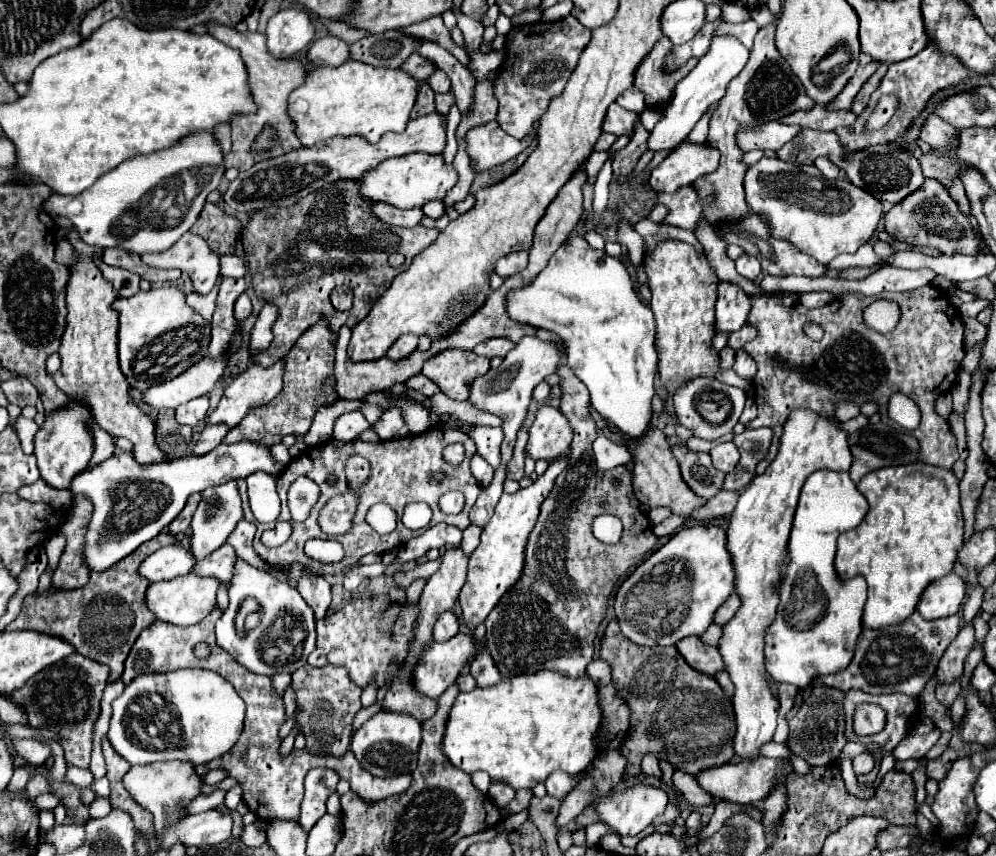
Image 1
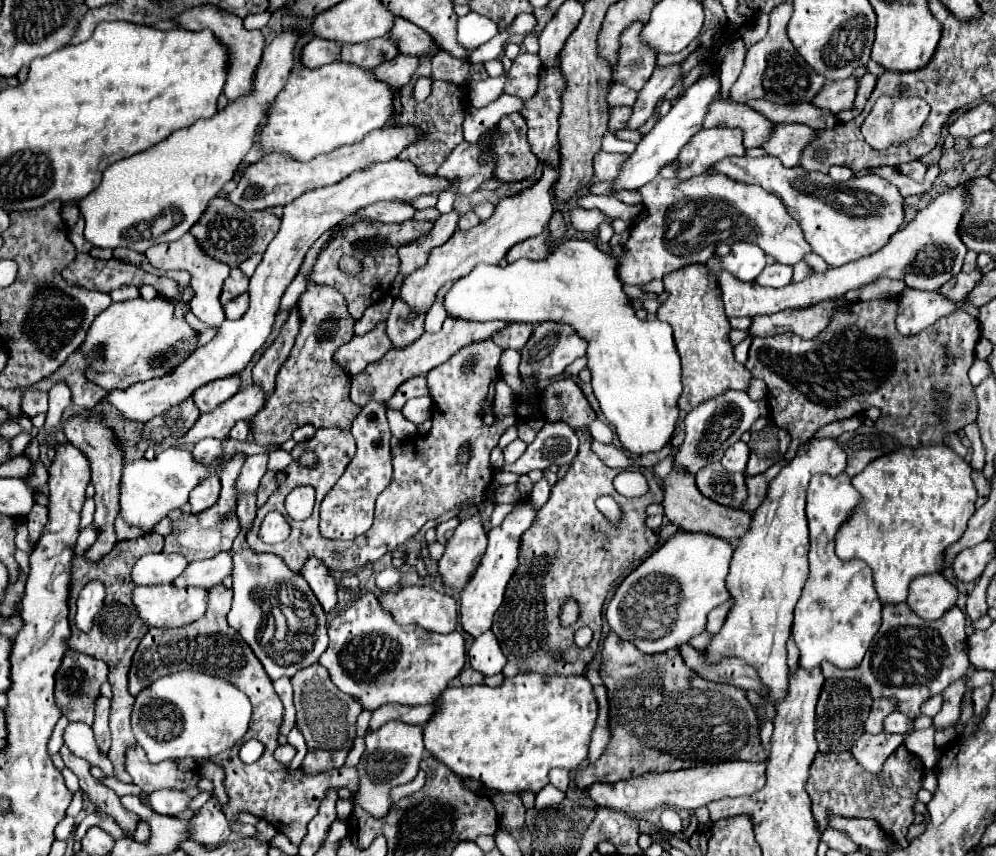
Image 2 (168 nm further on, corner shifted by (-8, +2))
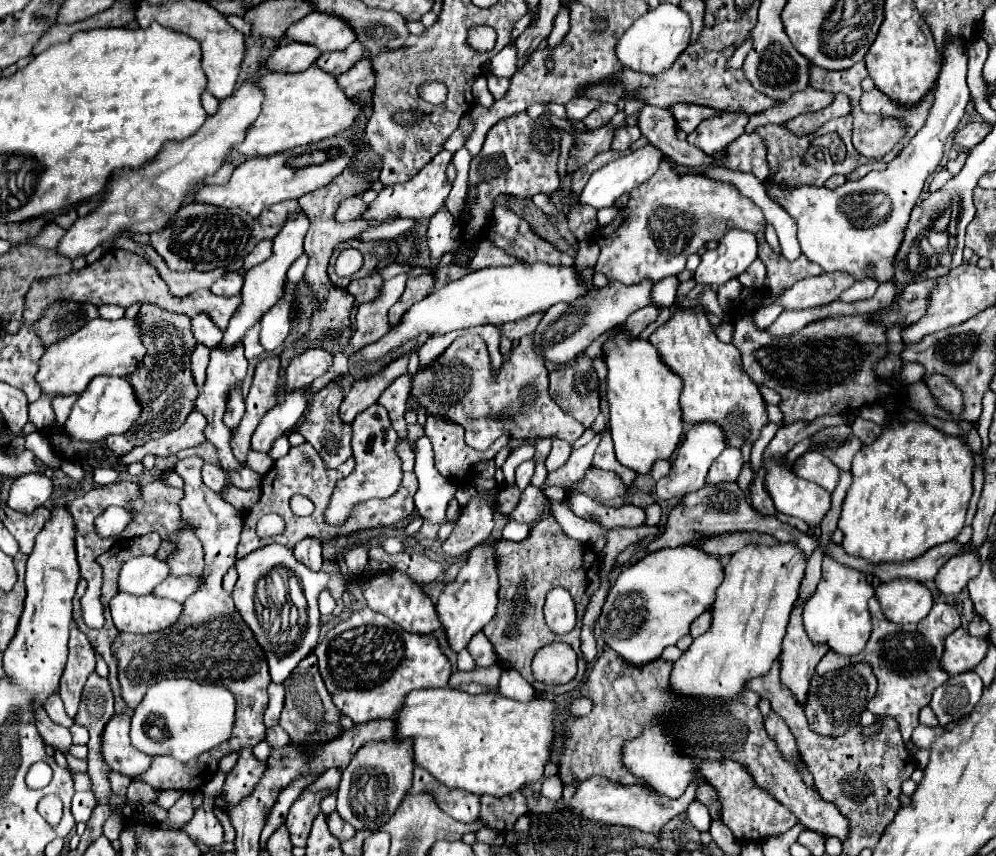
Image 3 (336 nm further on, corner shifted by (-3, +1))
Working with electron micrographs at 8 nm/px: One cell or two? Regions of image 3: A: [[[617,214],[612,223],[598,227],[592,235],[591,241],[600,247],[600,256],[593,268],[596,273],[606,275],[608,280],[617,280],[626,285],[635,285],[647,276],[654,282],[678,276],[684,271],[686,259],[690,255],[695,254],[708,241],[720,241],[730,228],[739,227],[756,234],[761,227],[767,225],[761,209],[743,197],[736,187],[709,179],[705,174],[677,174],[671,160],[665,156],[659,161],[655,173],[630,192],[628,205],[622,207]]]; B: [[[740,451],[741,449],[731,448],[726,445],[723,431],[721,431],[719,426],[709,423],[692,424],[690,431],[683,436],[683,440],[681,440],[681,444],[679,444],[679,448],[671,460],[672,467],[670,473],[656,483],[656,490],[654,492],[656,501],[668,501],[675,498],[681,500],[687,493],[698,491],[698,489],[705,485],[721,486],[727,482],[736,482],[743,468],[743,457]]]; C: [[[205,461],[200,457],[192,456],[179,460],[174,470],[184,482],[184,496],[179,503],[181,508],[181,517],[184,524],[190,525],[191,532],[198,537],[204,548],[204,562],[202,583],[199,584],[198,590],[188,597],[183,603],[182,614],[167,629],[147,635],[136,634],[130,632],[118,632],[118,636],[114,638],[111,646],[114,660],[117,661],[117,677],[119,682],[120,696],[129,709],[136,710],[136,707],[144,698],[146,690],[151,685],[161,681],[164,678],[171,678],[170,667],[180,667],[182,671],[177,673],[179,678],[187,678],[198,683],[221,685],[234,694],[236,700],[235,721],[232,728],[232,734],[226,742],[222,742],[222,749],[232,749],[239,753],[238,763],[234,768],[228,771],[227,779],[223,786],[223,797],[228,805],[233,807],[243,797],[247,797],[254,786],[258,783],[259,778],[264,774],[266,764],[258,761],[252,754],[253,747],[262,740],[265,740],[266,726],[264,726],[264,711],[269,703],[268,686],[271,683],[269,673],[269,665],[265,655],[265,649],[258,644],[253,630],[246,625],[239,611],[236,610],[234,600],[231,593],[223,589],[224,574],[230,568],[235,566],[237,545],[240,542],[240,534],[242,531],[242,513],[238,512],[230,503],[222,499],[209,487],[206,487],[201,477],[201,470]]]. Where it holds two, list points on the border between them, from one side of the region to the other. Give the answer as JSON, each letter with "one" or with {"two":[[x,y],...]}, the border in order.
{"A":"one","B":{"two":[[727,446],[711,463],[705,474],[705,484]]},"C":"one"}

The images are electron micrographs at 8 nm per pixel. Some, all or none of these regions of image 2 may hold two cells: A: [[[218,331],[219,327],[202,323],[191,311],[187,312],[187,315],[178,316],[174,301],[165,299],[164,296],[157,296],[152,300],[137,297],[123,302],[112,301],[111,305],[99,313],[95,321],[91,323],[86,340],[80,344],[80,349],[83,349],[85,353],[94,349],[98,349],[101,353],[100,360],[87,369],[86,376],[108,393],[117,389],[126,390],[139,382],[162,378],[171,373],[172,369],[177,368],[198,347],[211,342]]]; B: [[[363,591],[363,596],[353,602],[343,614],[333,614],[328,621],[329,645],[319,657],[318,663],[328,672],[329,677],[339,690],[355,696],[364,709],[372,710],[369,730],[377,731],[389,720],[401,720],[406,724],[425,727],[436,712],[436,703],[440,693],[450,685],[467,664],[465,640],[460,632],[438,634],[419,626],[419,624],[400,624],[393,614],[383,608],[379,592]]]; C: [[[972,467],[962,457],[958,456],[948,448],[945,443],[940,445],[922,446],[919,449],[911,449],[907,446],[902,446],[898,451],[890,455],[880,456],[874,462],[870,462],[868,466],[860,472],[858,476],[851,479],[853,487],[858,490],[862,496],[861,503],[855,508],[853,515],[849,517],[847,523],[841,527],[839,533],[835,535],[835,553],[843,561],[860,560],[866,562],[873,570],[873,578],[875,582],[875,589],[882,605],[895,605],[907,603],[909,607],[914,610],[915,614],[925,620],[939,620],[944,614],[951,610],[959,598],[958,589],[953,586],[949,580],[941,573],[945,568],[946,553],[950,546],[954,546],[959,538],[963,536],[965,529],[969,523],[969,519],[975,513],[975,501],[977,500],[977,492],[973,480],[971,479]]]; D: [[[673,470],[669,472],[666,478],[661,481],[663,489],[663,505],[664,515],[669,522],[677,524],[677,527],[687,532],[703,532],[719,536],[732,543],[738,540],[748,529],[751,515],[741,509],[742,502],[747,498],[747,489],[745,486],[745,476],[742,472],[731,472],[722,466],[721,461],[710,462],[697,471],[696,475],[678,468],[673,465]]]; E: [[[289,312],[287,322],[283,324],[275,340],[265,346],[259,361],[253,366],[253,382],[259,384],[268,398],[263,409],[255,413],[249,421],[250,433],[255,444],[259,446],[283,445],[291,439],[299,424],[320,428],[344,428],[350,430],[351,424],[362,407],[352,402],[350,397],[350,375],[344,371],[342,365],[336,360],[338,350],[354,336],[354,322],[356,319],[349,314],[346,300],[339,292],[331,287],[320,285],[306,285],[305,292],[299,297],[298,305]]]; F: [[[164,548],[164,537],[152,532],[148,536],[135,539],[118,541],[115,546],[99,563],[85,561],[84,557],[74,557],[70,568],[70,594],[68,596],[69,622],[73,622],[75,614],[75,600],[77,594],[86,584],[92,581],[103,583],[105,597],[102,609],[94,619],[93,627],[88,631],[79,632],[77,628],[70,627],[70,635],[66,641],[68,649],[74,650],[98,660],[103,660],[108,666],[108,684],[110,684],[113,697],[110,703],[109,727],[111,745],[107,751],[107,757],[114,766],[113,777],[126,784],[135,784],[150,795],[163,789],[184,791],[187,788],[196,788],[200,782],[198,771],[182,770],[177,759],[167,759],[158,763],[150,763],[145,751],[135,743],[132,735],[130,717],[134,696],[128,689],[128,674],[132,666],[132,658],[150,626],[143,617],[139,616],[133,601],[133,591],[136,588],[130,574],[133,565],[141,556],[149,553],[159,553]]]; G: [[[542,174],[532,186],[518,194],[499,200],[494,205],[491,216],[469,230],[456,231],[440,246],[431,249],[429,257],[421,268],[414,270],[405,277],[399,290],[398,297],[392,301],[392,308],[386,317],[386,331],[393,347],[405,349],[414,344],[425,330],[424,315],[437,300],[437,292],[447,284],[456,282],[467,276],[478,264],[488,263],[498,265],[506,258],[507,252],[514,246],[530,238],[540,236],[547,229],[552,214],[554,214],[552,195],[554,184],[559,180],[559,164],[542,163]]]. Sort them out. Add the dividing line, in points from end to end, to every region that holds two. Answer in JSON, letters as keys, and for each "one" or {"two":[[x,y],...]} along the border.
{"A":{"two":[[184,316],[198,334],[198,346]]},"B":{"two":[[435,705],[432,703],[404,704],[391,702],[383,703],[372,710]]},"C":{"two":[[940,573],[919,575],[909,585],[906,602]]},"D":{"two":[[695,475],[696,487],[704,495],[724,505],[740,509]]},"E":{"two":[[298,305],[300,315],[299,331],[292,348],[276,374],[274,387],[268,395]]},"F":{"two":[[135,745],[126,752],[125,758],[125,768],[132,782]]},"G":{"two":[[398,296],[407,307],[407,320],[416,315],[423,315]]}}

